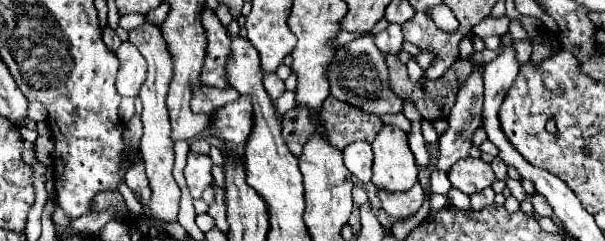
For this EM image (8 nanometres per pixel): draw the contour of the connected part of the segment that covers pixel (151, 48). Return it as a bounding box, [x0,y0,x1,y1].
[129,23,181,221]

